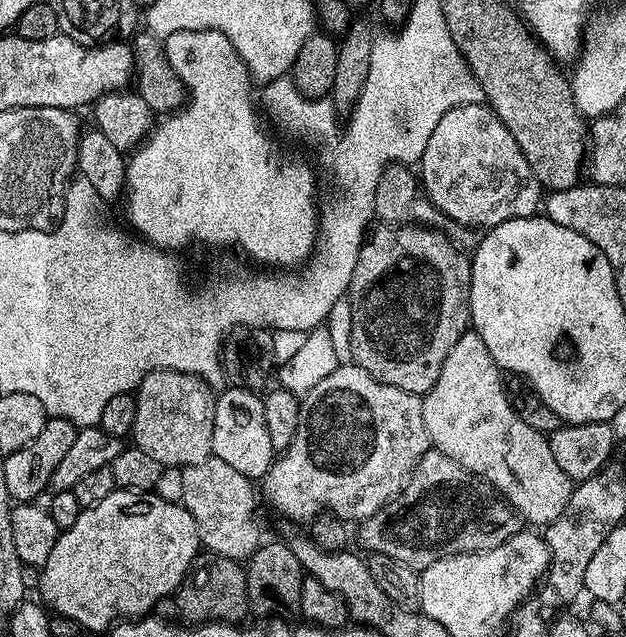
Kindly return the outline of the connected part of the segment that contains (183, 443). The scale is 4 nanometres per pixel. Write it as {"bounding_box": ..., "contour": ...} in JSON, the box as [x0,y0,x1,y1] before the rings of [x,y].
{"bounding_box":[131,370,222,466],"contour":[[[154,370],[138,389],[137,416],[131,437],[142,449],[163,466],[179,466],[202,462],[212,452],[214,422],[222,390],[212,377],[192,370]]]}

